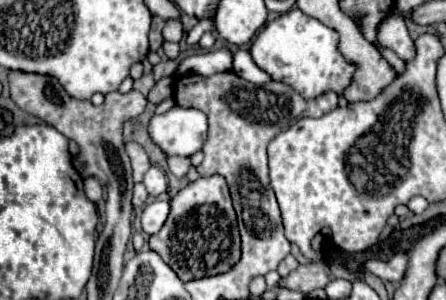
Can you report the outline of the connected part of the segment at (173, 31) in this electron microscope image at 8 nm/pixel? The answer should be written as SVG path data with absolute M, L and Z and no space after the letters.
M167 20L165 22L165 28L163 28L163 40L167 42L181 42L185 36L183 32L183 26L179 20Z

